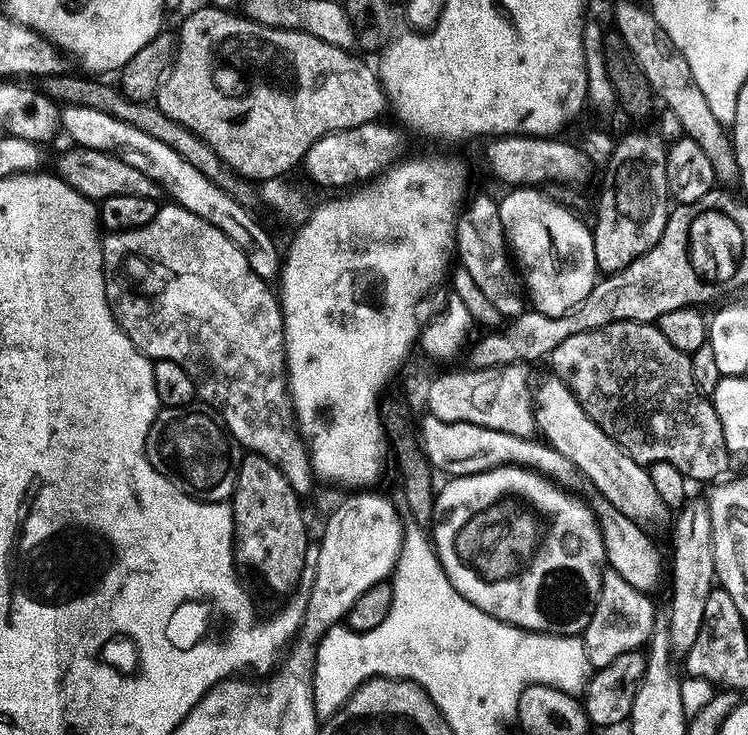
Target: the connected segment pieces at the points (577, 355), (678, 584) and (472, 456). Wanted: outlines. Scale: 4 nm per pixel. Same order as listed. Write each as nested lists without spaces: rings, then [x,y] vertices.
[[[633,320],[614,322],[610,326],[602,326],[598,330],[586,330],[582,334],[570,334],[570,338],[566,338],[560,345],[554,346],[550,357],[550,363],[552,363],[551,371],[559,376],[562,383],[576,395],[578,402],[582,406],[582,410],[586,410],[588,417],[590,417],[623,452],[630,454],[630,458],[634,458],[634,462],[645,466],[656,462],[673,463],[689,481],[712,480],[711,482],[716,482],[725,475],[723,472],[728,468],[730,453],[726,446],[726,438],[722,434],[722,422],[714,410],[711,399],[705,398],[697,391],[694,378],[691,376],[691,362],[692,358],[689,353],[678,350],[674,346],[670,346],[670,342],[666,342],[665,336],[660,333],[655,323],[639,324]]]
[[[689,499],[675,513],[676,529],[672,532],[672,610],[666,614],[668,628],[672,635],[672,646],[677,653],[686,654],[690,646],[694,646],[694,638],[698,638],[698,630],[702,630],[702,618],[706,614],[706,598],[710,598],[717,583],[714,566],[714,538],[710,530],[710,510],[707,499]]]
[[[424,414],[420,422],[418,420],[418,437],[425,458],[432,468],[437,473],[445,472],[445,477],[448,478],[473,476],[491,468],[521,466],[542,472],[568,486],[581,483],[582,480],[574,462],[570,462],[570,458],[565,458],[563,454],[558,454],[558,450],[540,438],[506,434],[502,430],[490,430],[486,426],[474,426],[470,422],[443,420],[431,414]]]

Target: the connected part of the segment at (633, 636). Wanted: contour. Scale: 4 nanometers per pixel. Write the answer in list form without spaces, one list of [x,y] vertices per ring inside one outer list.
[[[611,570],[605,571],[600,583],[600,597],[596,603],[596,609],[586,626],[586,630],[582,634],[582,639],[586,646],[586,658],[592,663],[593,669],[610,666],[610,662],[614,662],[622,654],[635,652],[647,645],[648,636],[658,619],[656,608],[652,605],[652,598],[651,595],[639,592],[637,588],[630,586],[630,582],[626,582],[626,578],[622,578],[622,574]]]

